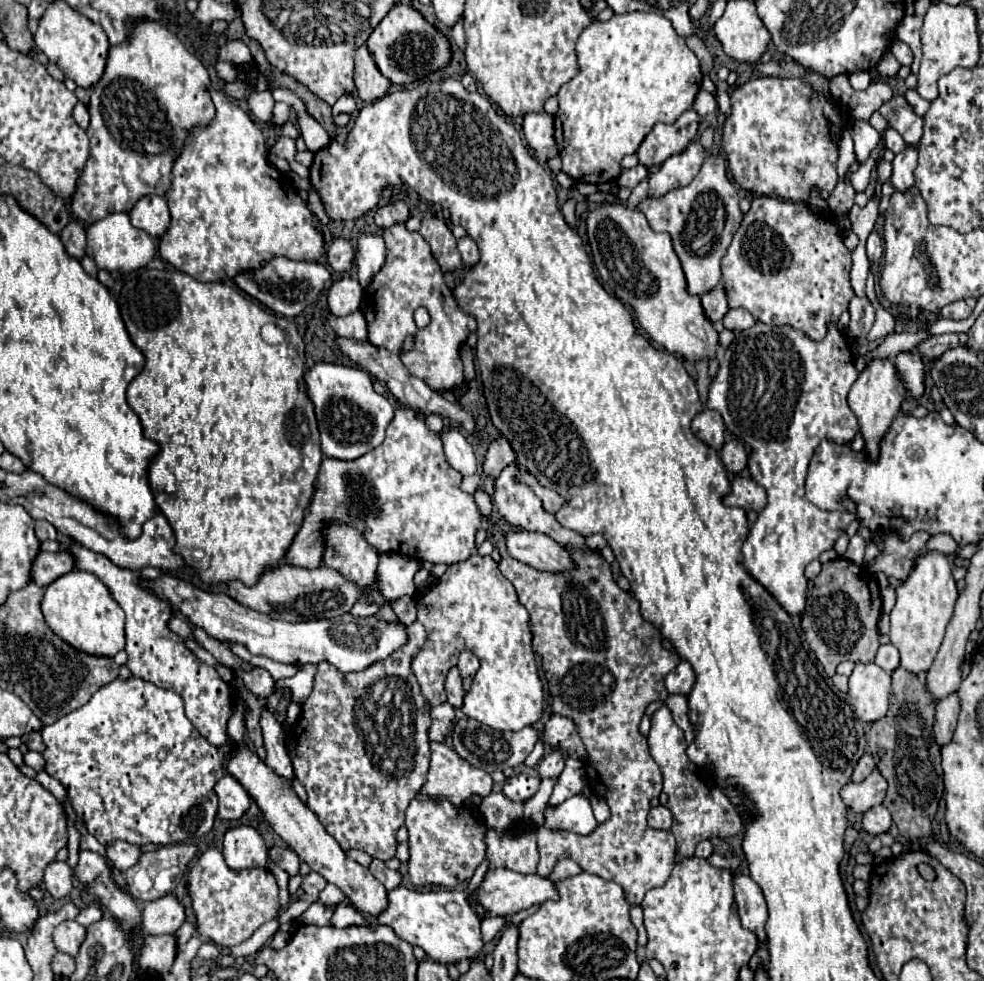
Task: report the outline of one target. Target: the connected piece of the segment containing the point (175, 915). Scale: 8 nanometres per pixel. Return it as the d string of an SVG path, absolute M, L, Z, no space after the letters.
M175 893L145 903L143 931L149 935L175 933L185 921L185 907Z

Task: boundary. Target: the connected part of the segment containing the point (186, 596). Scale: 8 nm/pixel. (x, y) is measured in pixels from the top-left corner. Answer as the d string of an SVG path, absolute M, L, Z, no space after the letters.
M167 573L159 575L157 579L141 579L141 587L153 593L159 599L165 599L171 605L173 613L185 615L191 623L205 629L207 635L219 641L233 641L243 643L253 655L265 655L273 661L295 665L303 669L305 665L327 661L329 665L337 667L341 673L363 671L373 663L387 659L397 647L405 645L409 639L407 625L401 621L383 621L377 617L355 617L345 613L333 619L317 619L317 621L301 621L301 623L287 623L281 619L269 619L269 615L261 615L249 607L241 607L235 599L229 599L225 593L207 593L187 581L171 577Z

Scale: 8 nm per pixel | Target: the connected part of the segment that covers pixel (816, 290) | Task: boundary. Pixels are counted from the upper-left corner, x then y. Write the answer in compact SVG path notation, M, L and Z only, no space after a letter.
M755 197L749 213L743 217L741 227L733 235L727 255L721 261L723 287L729 299L729 307L745 307L755 321L765 325L787 325L805 333L813 341L821 341L827 335L827 327L837 323L847 309L853 293L849 283L851 253L843 245L843 229L831 215L813 211L809 203L793 203L775 197Z

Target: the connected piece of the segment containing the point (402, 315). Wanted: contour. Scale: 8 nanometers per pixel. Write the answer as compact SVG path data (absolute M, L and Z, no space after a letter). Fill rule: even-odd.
M395 223L383 231L383 239L387 245L387 261L365 287L361 303L361 313L367 321L369 343L401 355L409 373L423 379L431 389L447 391L463 383L459 347L465 343L467 335L477 329L477 323L473 315L459 309L451 289L443 281L441 267L437 267L429 245L419 233L409 231L403 223ZM419 307L425 307L431 315L431 323L423 329L419 329L413 321L413 313ZM409 335L415 335L417 343L413 351L403 355L401 343Z

